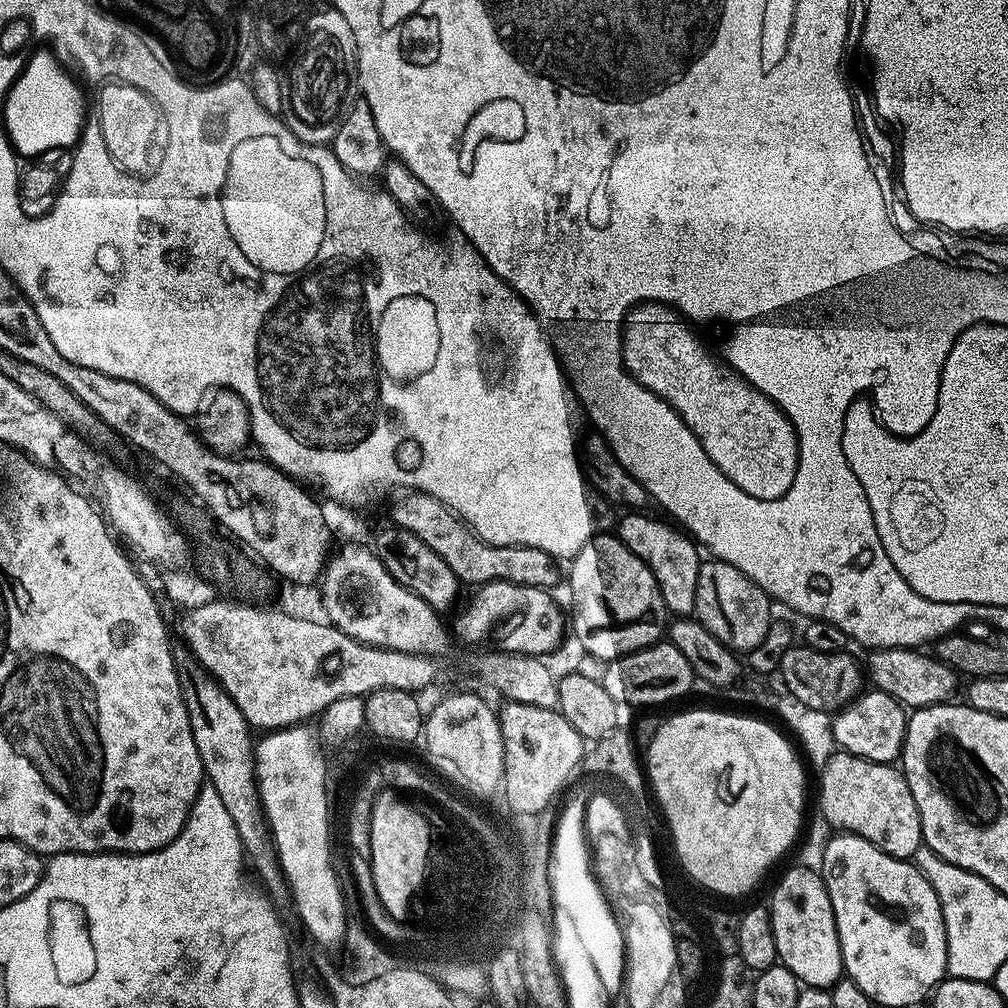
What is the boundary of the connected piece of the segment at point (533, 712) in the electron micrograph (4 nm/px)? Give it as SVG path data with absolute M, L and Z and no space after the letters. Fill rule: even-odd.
M511 699L505 703L499 705L498 715L505 742L512 807L525 812L542 806L547 808L563 790L564 783L572 775L577 775L586 753L586 741L557 709L532 706Z

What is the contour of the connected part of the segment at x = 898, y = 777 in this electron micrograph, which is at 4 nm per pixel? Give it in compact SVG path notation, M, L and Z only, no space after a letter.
M836 750L824 768L819 769L818 776L820 776L820 808L824 811L823 819L829 825L837 824L837 829L866 838L876 848L899 860L915 857L916 851L922 846L920 815L918 806L914 806L914 794L910 794L910 786L899 767L864 760L849 752Z

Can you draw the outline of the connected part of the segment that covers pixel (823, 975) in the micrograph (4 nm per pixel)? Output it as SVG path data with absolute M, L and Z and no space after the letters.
M795 866L776 884L772 892L772 929L779 963L791 970L801 985L809 988L831 989L837 980L845 975L844 959L840 949L838 930L834 922L834 910L830 906L830 894L824 885L824 877L815 868Z

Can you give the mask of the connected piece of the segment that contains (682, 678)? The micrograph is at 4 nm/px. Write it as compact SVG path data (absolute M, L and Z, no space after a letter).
M657 642L619 656L607 661L605 668L608 669L602 675L602 683L617 702L629 700L632 704L664 704L667 700L676 700L686 695L692 688L692 676L694 680L691 662L671 642Z

